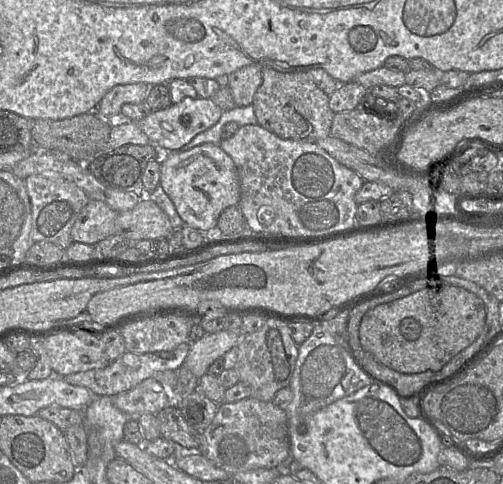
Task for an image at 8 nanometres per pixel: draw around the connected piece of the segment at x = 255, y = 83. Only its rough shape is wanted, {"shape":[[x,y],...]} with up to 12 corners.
{"shape":[[245,66],[229,76],[237,107],[253,102],[262,82],[260,66]]}

